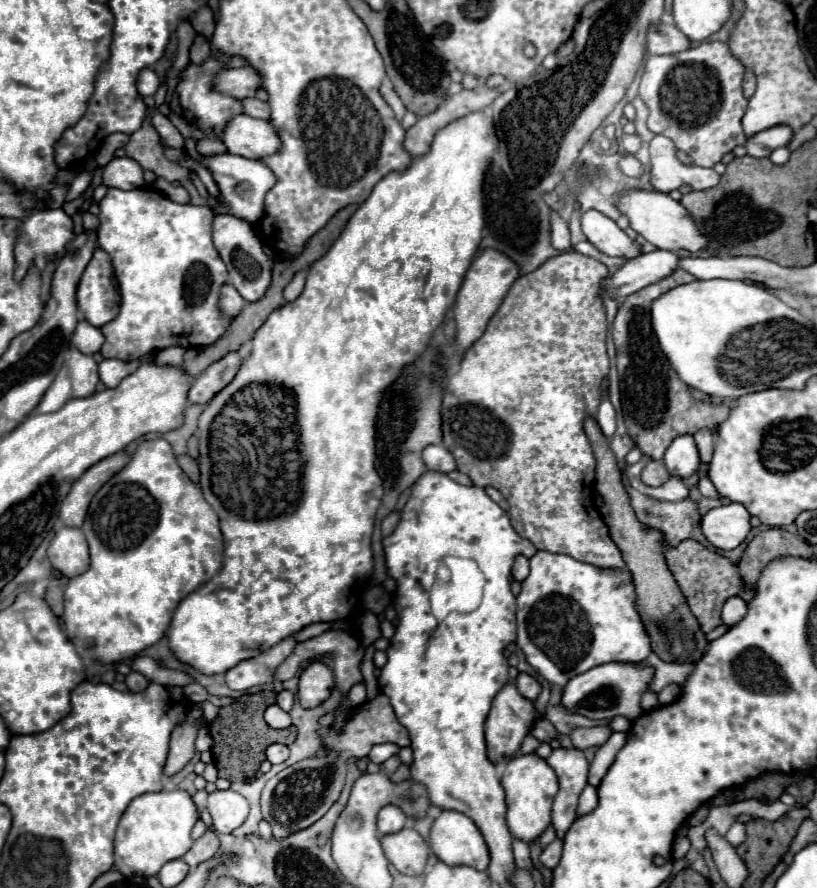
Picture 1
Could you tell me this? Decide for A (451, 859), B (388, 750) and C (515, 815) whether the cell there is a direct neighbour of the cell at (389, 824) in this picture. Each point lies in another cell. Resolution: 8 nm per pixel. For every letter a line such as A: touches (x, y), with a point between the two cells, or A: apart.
A: apart
B: apart
C: apart

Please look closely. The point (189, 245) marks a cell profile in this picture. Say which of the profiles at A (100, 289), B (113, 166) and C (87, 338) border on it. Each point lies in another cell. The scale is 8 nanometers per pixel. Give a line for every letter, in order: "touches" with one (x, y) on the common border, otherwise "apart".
A: touches (116, 283)
B: touches (126, 189)
C: touches (103, 337)

